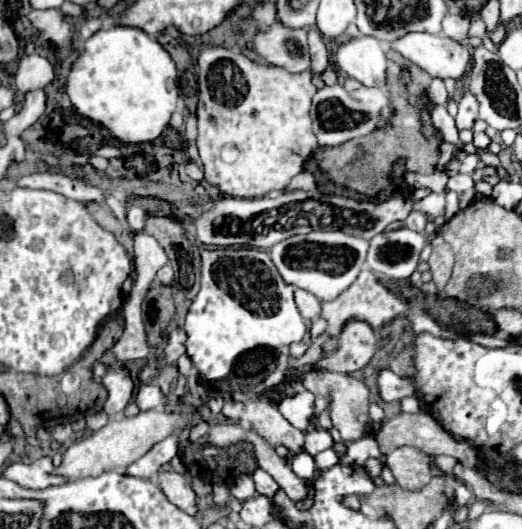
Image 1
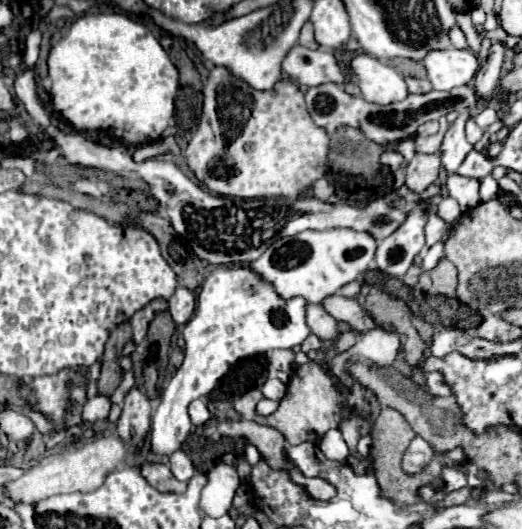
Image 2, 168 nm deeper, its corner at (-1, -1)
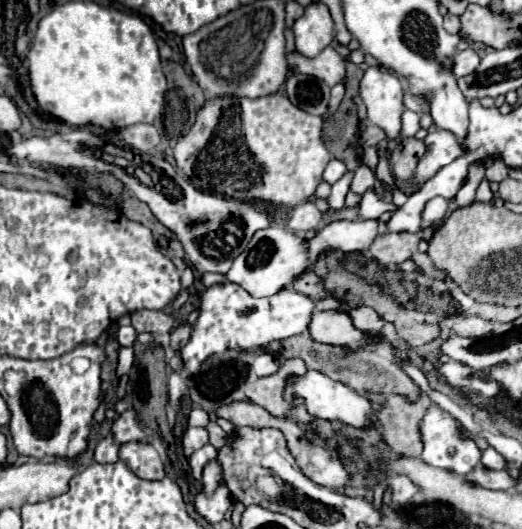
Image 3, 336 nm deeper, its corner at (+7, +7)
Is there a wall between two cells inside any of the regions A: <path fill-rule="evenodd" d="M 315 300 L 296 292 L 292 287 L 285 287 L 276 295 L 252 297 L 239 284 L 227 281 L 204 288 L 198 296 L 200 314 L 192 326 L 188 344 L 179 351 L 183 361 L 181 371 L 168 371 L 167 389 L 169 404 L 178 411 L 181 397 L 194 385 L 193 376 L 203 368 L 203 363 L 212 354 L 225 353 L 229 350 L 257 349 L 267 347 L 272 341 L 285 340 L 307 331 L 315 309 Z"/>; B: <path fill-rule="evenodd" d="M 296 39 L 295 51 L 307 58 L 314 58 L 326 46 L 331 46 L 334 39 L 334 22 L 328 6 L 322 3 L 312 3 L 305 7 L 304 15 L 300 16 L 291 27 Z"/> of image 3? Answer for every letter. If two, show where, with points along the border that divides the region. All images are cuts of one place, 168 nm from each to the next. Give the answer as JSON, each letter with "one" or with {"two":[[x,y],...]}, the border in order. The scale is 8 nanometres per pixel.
{"A":"one","B":"one"}

